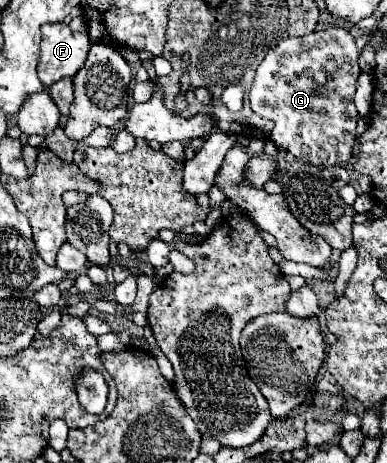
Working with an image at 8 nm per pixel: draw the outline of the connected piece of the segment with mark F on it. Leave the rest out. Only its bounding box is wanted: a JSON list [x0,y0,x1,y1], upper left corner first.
[38,23,90,87]

